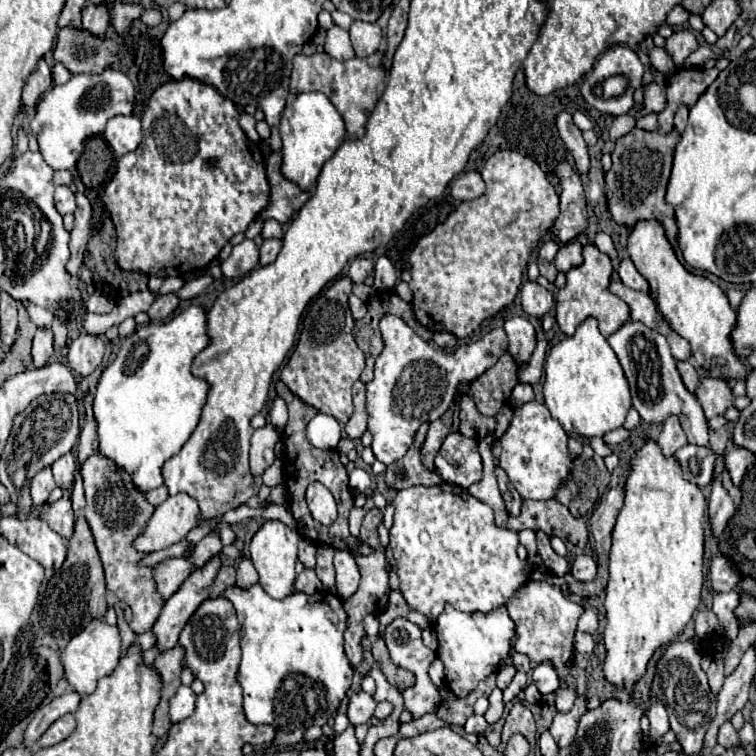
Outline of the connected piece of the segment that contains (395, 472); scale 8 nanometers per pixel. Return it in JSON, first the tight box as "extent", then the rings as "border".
{"extent":[386,423,442,489],"border":[[[422,423],[416,437],[414,437],[414,445],[408,449],[408,453],[394,461],[392,465],[386,467],[386,483],[392,489],[406,489],[412,485],[440,485],[442,479],[438,473],[428,471],[422,465],[422,457],[420,457],[420,447],[426,439],[426,431],[428,431],[428,423]]]}

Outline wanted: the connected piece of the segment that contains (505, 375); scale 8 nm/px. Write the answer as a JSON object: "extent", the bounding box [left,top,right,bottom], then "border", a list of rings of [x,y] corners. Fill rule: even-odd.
{"extent":[470,353,518,415],"border":[[[504,353],[494,367],[484,371],[470,383],[470,397],[482,415],[496,415],[514,385],[518,383],[518,367],[510,353]]]}

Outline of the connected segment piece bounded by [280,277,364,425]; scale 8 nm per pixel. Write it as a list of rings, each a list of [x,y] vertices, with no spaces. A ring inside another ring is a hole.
[[[340,277],[326,291],[322,291],[308,307],[298,345],[290,355],[280,379],[288,389],[304,403],[316,407],[324,415],[336,417],[342,425],[348,423],[352,407],[352,385],[360,379],[364,369],[364,353],[358,349],[352,329],[354,319],[348,309],[348,297],[352,293],[352,279]],[[320,339],[320,341],[314,341]]]

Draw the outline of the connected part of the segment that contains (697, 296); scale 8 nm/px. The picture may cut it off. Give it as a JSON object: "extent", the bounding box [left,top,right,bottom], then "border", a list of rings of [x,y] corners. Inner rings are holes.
{"extent":[628,221,748,379],"border":[[[640,221],[628,233],[628,255],[636,269],[646,277],[650,283],[650,293],[670,323],[670,327],[690,341],[692,357],[700,367],[722,365],[726,379],[746,379],[748,367],[746,363],[734,353],[730,343],[730,331],[736,321],[736,311],[730,307],[724,291],[702,275],[692,275],[676,257],[670,241],[664,235],[664,227],[656,221]]]}

